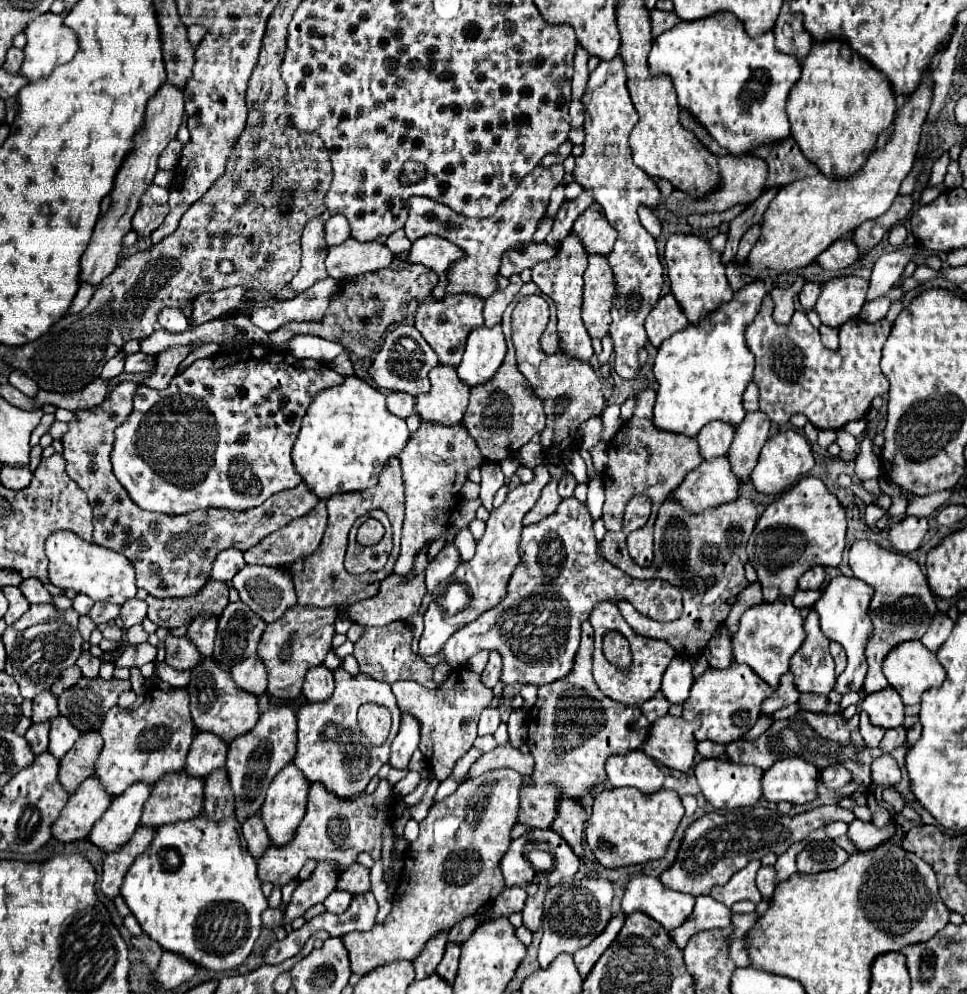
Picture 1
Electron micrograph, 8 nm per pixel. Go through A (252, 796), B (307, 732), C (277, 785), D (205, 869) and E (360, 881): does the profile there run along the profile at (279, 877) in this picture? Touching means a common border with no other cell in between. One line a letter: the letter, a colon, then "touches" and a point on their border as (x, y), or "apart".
A: apart
B: touches (334, 793)
C: touches (300, 821)
D: touches (257, 870)
E: touches (347, 866)

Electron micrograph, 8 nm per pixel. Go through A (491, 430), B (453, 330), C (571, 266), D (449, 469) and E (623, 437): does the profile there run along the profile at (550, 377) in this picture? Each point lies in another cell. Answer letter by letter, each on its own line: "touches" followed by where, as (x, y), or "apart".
A: touches (522, 372)
B: apart
C: touches (571, 356)
D: apart
E: apart

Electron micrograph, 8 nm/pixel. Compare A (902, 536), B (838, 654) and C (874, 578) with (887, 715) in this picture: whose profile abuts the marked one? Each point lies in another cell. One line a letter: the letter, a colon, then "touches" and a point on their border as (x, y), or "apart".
A: apart
B: apart
C: touches (876, 691)

